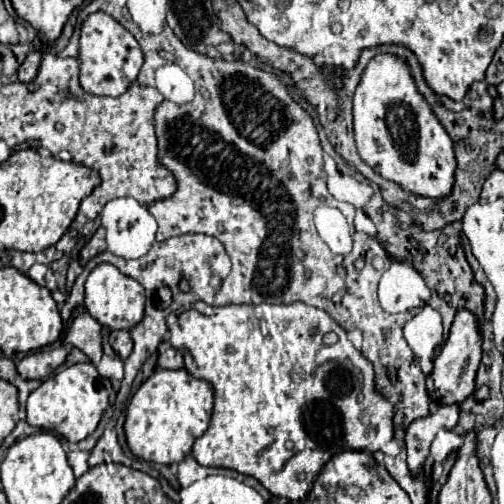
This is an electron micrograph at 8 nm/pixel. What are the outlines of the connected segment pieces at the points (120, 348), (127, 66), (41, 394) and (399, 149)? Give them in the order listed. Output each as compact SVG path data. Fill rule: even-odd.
M112 330L108 336L108 342L116 352L116 356L120 356L122 360L126 360L132 354L132 338L128 330Z
M94 12L82 22L80 30L80 86L90 94L120 96L136 80L142 68L142 50L134 36L104 12Z
M92 362L86 364L74 364L56 376L44 380L30 396L26 402L26 422L50 432L56 432L64 436L68 442L80 442L86 436L90 436L102 414L110 406L110 396L112 384L108 378L100 376L96 366Z
M378 54L366 66L354 92L354 138L360 158L406 192L432 200L442 200L452 192L456 172L452 140L416 90L404 60Z

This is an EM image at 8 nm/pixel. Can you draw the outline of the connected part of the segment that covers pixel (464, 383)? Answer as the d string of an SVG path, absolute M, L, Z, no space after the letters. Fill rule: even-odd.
M460 310L452 322L448 340L444 342L440 354L434 360L434 388L436 388L436 404L462 404L476 390L476 370L482 358L482 338L478 334L476 318L468 310Z

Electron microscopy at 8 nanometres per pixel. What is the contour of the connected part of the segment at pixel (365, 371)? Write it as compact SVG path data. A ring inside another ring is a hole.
M292 302L292 304L228 304L228 306L220 306L220 308L210 308L210 314L202 314L194 308L184 310L176 314L172 314L168 318L168 328L170 328L170 342L174 348L178 348L184 354L184 368L194 376L194 378L202 378L208 380L214 386L214 412L212 412L212 420L208 430L194 442L192 454L196 458L198 464L202 466L220 466L220 468L232 468L240 474L252 476L256 478L270 494L278 496L278 498L288 498L288 500L300 500L306 496L316 472L304 472L296 474L296 478L288 478L284 472L284 466L300 452L304 450L324 450L328 454L338 452L338 450L366 450L366 452L376 452L380 450L388 440L392 440L394 436L394 424L392 424L392 416L394 416L394 404L386 398L380 396L380 392L376 392L376 376L374 376L374 368L372 362L368 358L362 356L360 350L356 350L350 340L348 340L348 332L344 328L340 328L340 324L336 324L336 320L332 320L324 310L318 310L314 306L308 306L304 302ZM326 332L336 332L338 334L338 342L332 346L324 346L322 344L322 336Z

